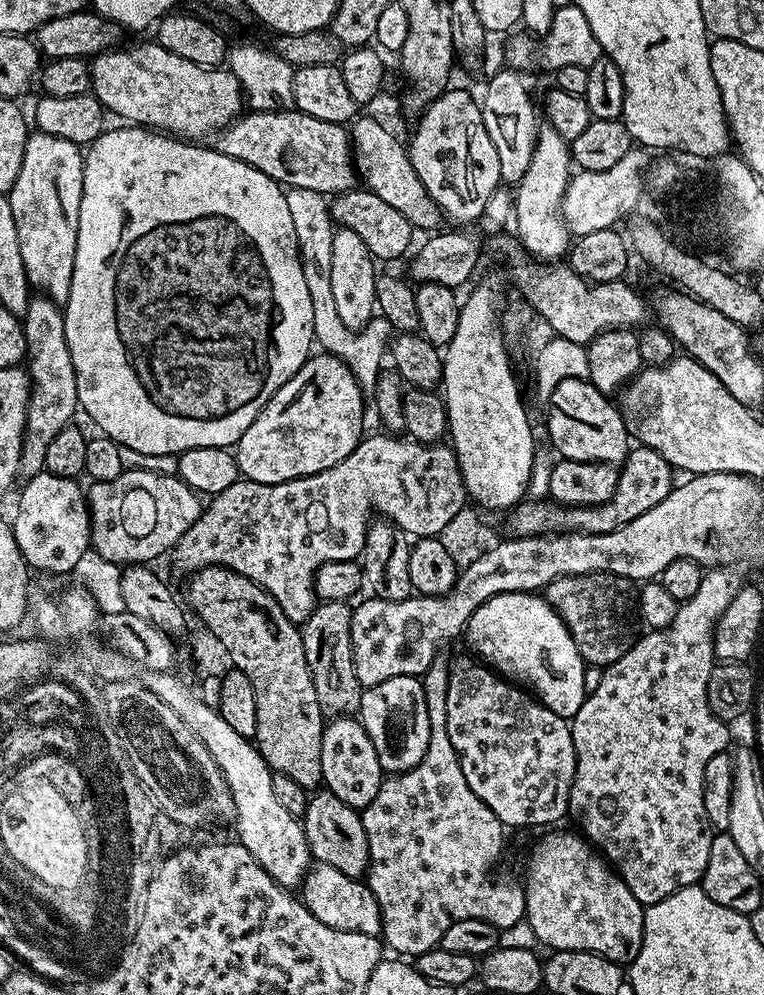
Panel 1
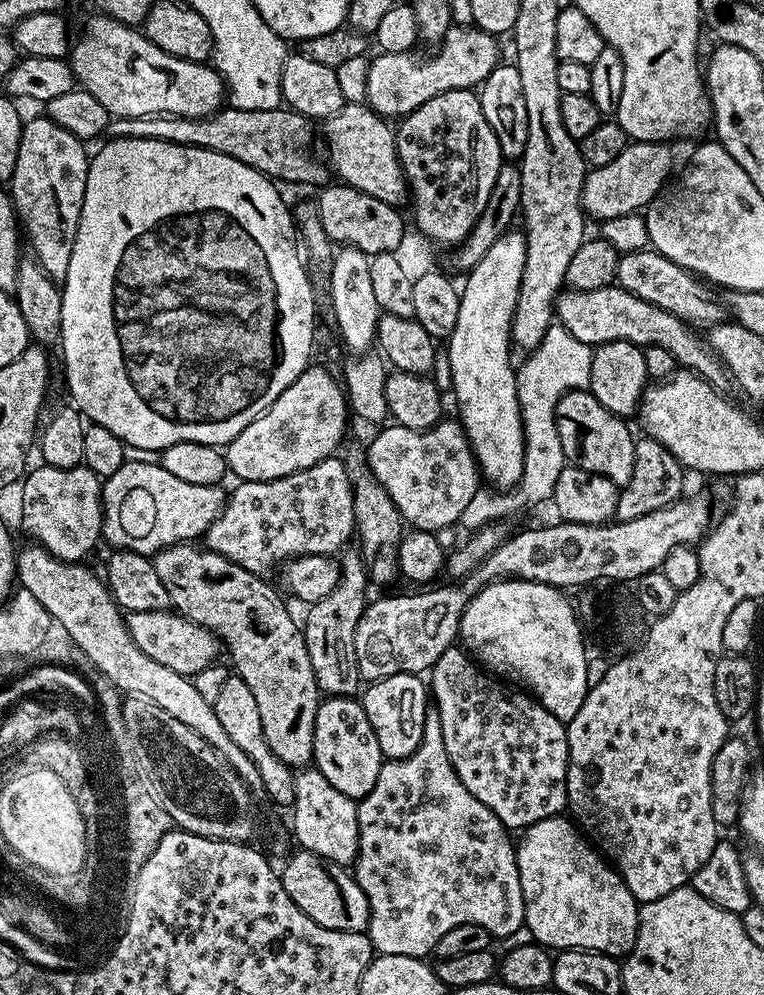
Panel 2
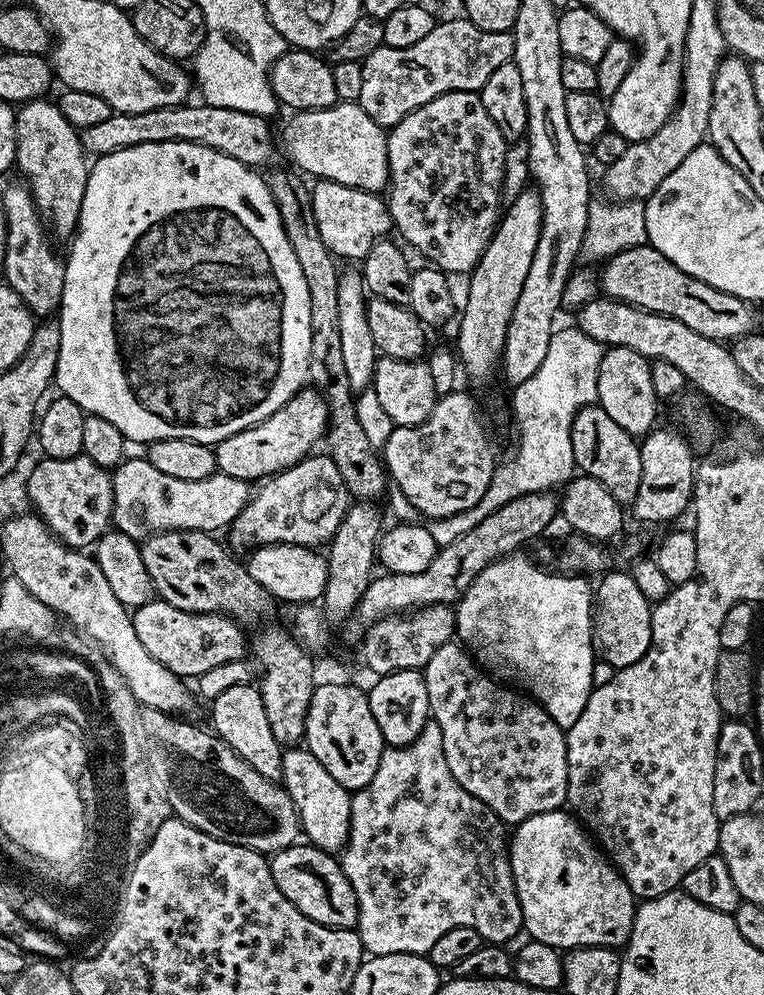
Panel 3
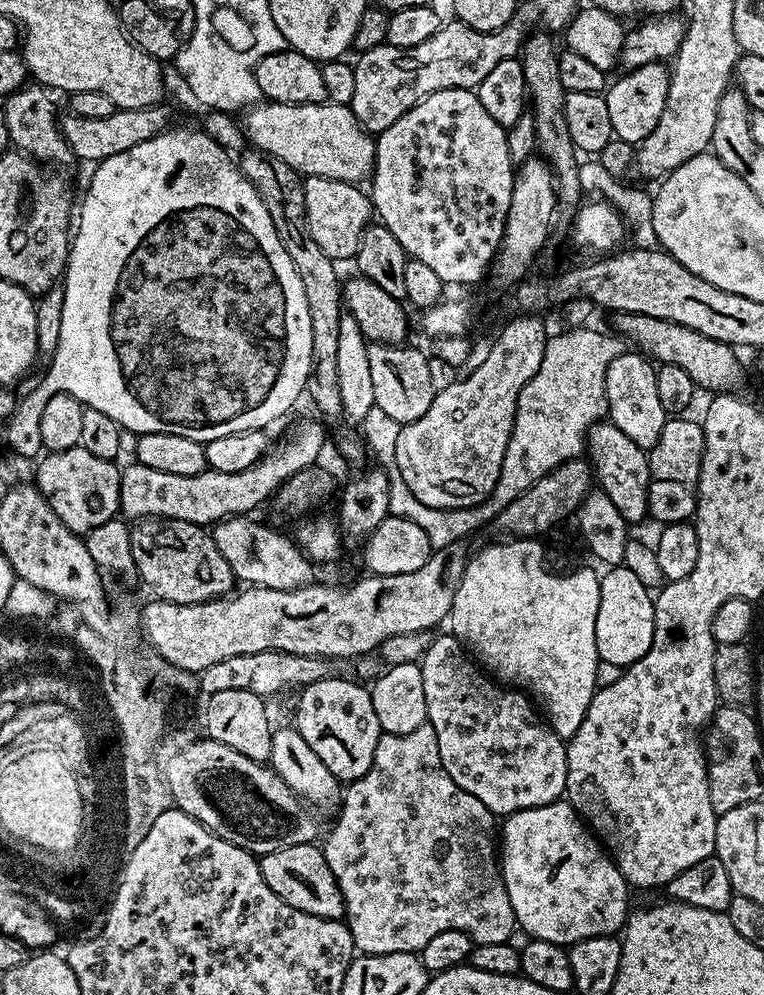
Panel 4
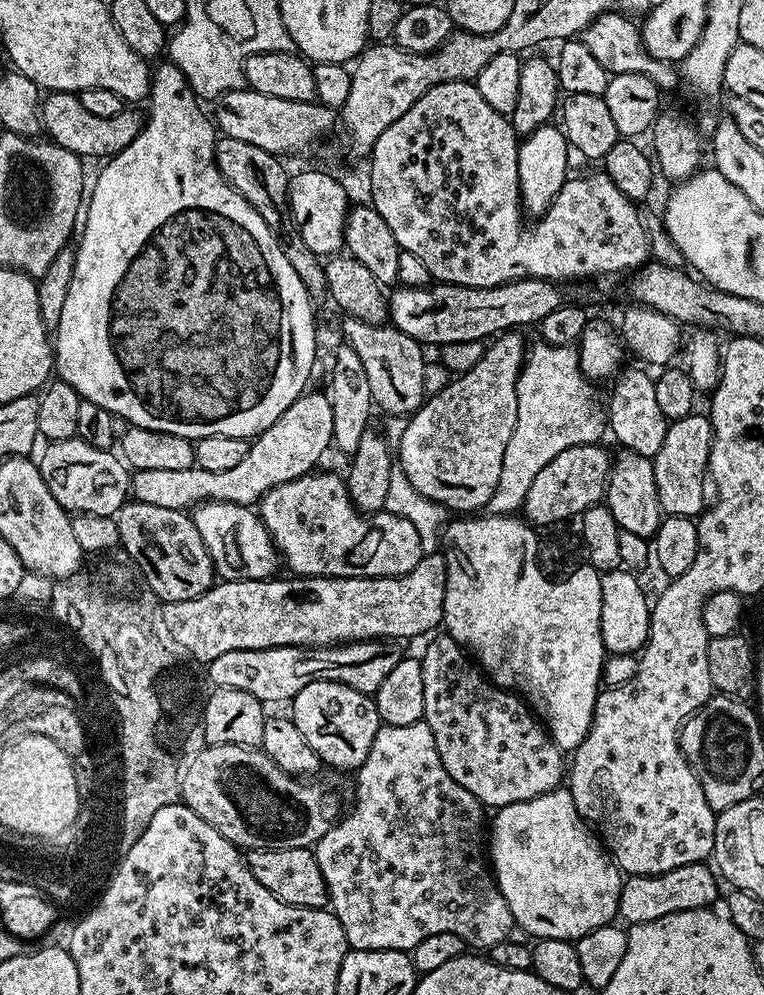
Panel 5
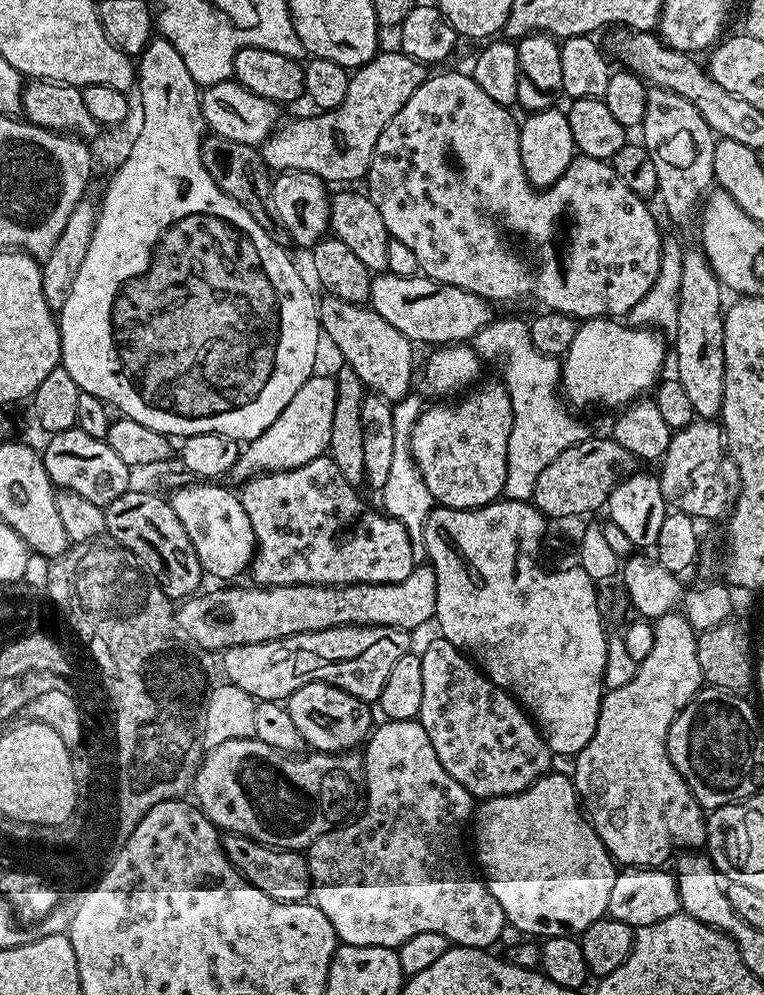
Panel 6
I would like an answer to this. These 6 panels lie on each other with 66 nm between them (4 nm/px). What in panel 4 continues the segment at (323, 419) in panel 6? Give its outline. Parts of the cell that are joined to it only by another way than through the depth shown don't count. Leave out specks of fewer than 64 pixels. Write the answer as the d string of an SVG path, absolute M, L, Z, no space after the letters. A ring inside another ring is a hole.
M319 419L308 420L289 440L273 447L254 466L238 470L238 474L222 474L205 470L198 474L166 474L163 470L150 470L135 462L120 474L120 512L133 521L149 516L174 518L182 522L212 526L229 516L252 514L263 500L271 501L280 487L291 476L304 468L313 467L324 448L325 425Z

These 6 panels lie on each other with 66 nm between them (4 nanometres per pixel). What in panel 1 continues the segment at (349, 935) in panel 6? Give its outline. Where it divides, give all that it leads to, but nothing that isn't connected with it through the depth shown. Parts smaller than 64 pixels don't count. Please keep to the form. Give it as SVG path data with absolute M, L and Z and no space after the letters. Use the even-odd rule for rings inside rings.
M438 658L422 677L426 710L430 714L430 742L422 762L408 772L389 775L381 784L374 802L360 812L360 821L368 839L366 883L382 914L382 940L396 951L393 953L404 958L415 958L437 947L442 934L446 934L454 922L462 922L466 918L490 922L490 926L501 930L525 919L523 887L517 881L515 884L512 880L492 880L491 868L504 852L506 829L494 810L490 810L490 806L486 806L486 802L470 790L470 782L466 782L466 774L462 774L462 762L458 762L454 742L450 742L450 730L446 730L449 667L447 659Z

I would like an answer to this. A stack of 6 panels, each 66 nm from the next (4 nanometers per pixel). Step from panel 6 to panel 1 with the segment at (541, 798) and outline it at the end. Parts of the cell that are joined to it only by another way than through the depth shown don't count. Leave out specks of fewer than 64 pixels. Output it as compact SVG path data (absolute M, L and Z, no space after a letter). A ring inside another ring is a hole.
M548 830L543 833L545 836L537 842L536 849L533 850L532 857L528 860L528 877L522 880L522 887L524 889L524 915L528 924L534 926L534 934L537 941L541 945L545 944L548 950L555 950L557 952L565 952L566 950L593 952L615 964L621 966L632 965L634 958L638 958L638 954L642 950L645 905L640 904L638 898L634 898L634 894L630 894L630 886L626 886L626 882L622 877L613 871L608 861L604 859L603 855L583 835L577 834L575 831L572 831L573 833L556 831L560 830Z

